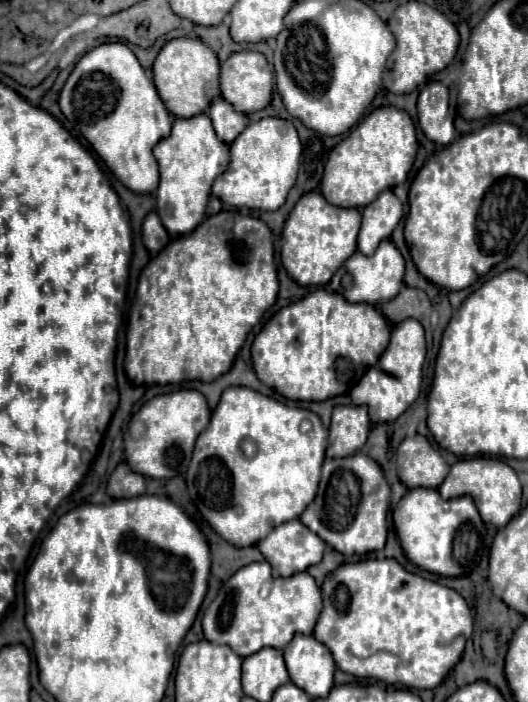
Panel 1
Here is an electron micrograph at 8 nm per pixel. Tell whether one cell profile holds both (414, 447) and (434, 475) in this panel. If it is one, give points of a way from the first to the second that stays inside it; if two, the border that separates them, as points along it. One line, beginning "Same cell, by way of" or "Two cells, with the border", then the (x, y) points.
Same cell, by way of (425, 450), (430, 474)

